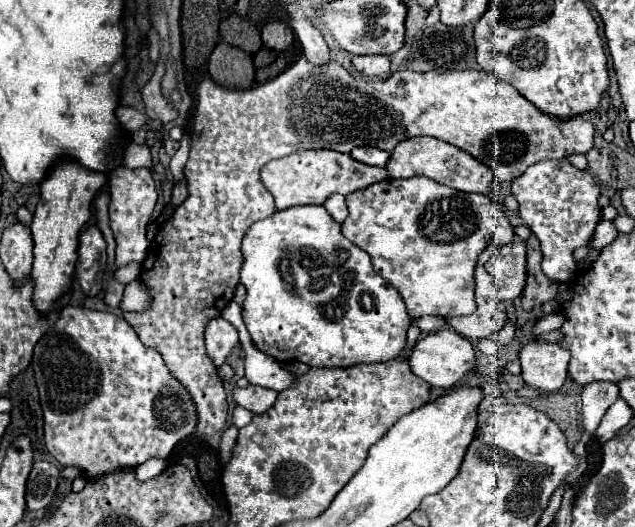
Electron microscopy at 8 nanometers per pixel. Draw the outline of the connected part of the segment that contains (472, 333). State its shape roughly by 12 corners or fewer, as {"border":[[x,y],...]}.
{"border":[[491,243],[475,269],[475,313],[449,325],[469,339],[493,337],[507,309],[485,271],[500,247]]}

